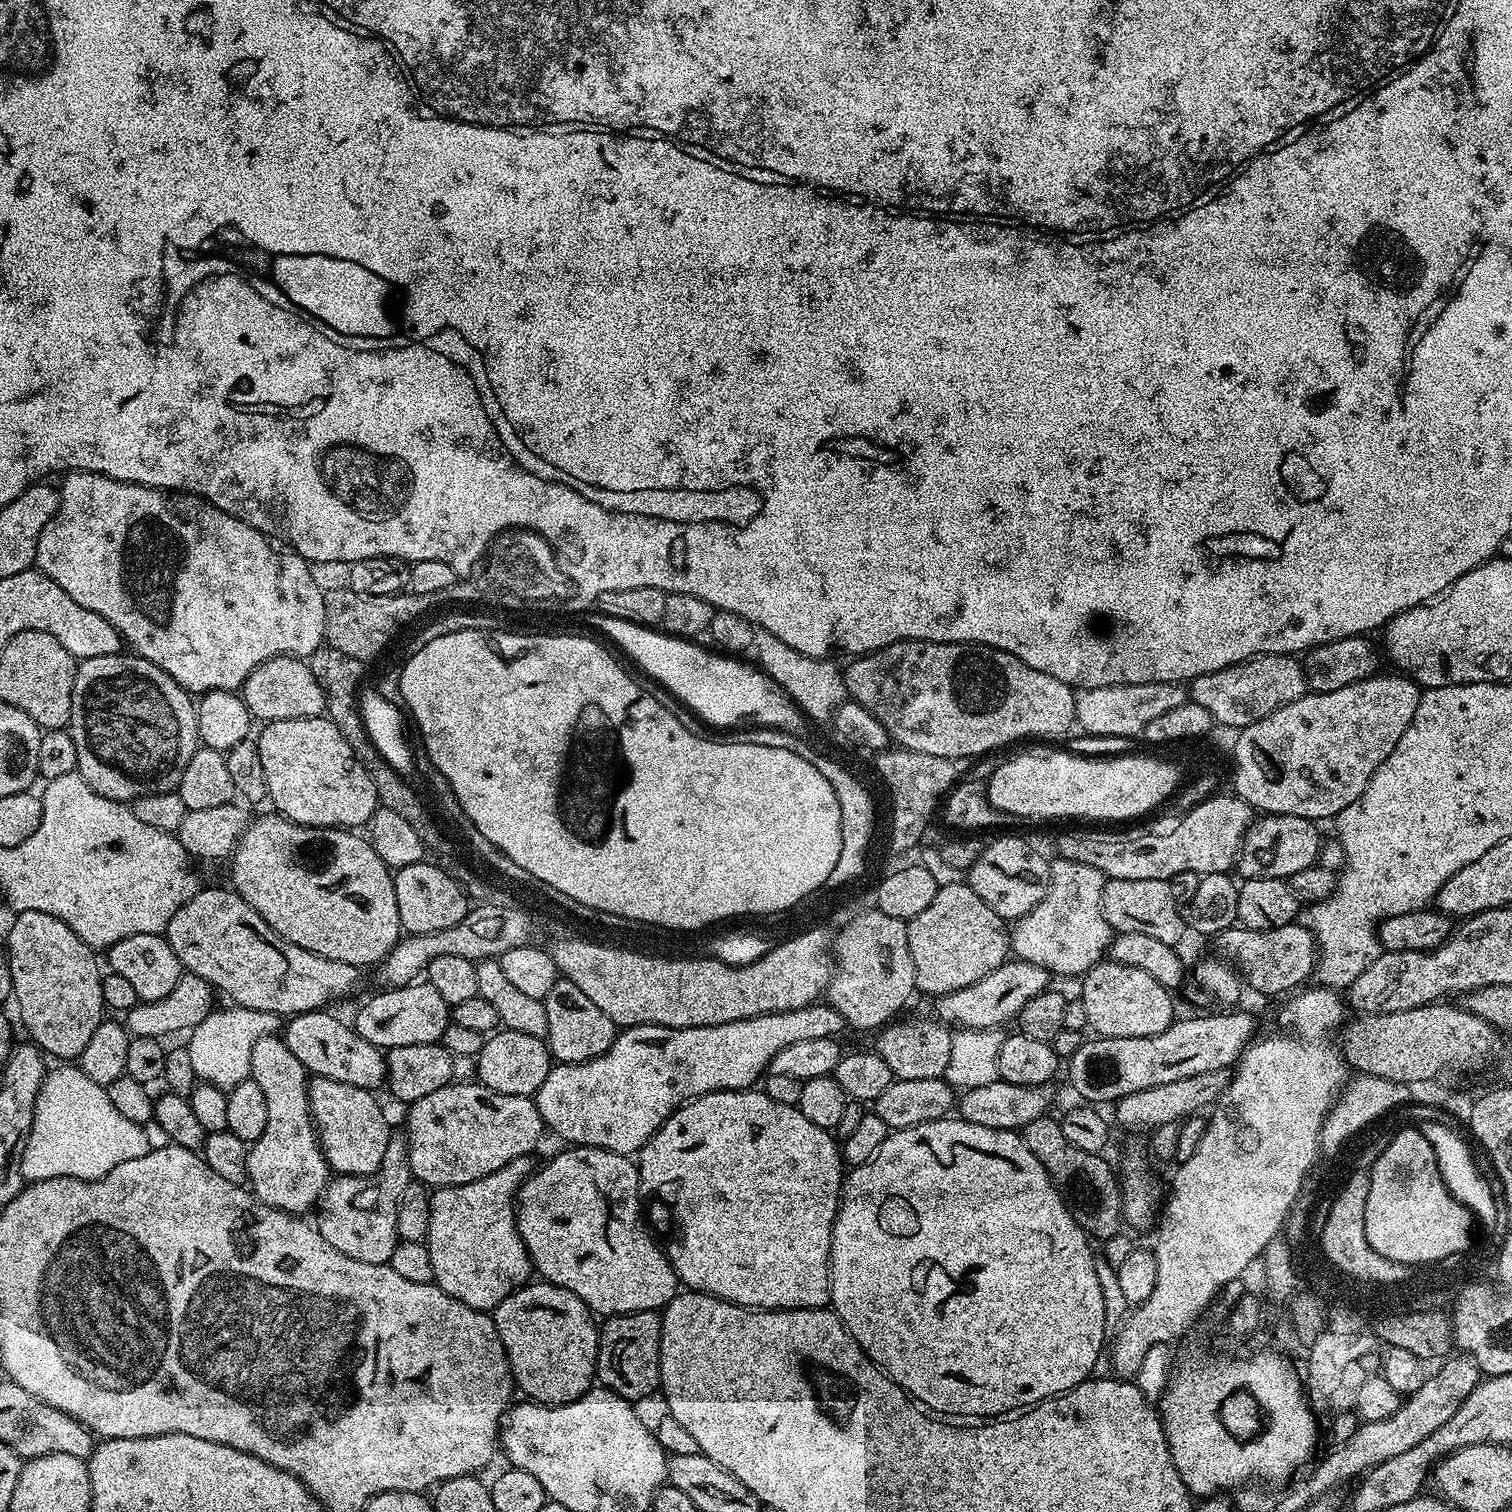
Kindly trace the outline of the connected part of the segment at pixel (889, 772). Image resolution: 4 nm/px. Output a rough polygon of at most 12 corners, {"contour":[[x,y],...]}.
{"contour":[[875,753],[902,854],[929,827],[969,761]]}

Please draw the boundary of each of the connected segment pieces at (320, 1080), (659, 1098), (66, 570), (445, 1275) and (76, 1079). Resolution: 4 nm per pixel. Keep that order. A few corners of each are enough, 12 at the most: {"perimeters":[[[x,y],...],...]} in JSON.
{"perimeters":[[[312,1076],[308,1101],[329,1169],[369,1176],[390,1129],[367,1088]],[[827,1002],[617,1031],[534,1097],[549,1133],[631,1157],[677,1110],[753,1087]],[[70,472],[35,567],[189,694],[326,640],[309,561]],[[532,1156],[430,1196],[434,1283],[491,1313],[529,1283]],[[79,1066],[36,1095],[25,1181],[101,1180],[150,1151]]]}

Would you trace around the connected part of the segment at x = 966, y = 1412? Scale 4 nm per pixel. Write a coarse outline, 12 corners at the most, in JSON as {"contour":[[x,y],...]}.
{"contour":[[889,1131],[830,1308],[925,1409],[1000,1418],[1106,1348],[1019,1131]]}

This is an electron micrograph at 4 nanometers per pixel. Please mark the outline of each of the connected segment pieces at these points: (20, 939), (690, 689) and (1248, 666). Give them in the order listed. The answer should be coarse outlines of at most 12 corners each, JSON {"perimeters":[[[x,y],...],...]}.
{"perimeters":[[[54,914],[6,947],[27,1039],[75,1061],[106,1016],[97,953]],[[597,615],[596,624],[708,724],[774,697],[759,667]],[[1295,655],[1190,681],[1191,703],[1239,730],[1309,691]]]}

